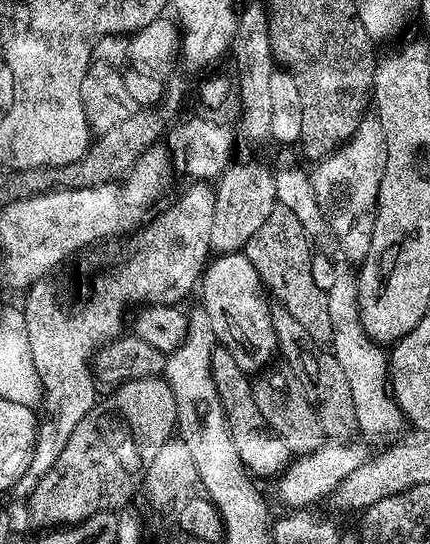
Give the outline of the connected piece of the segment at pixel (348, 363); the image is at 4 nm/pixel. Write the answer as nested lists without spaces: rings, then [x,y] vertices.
[[[350,312],[350,316],[342,316],[342,320],[334,320],[332,330],[336,328],[338,354],[335,358],[336,362],[342,360],[341,367],[348,377],[352,406],[356,406],[358,428],[374,434],[392,431],[400,421],[400,413],[393,397],[388,393],[388,356],[383,345],[377,344],[368,335],[360,320],[354,320],[354,312]]]

